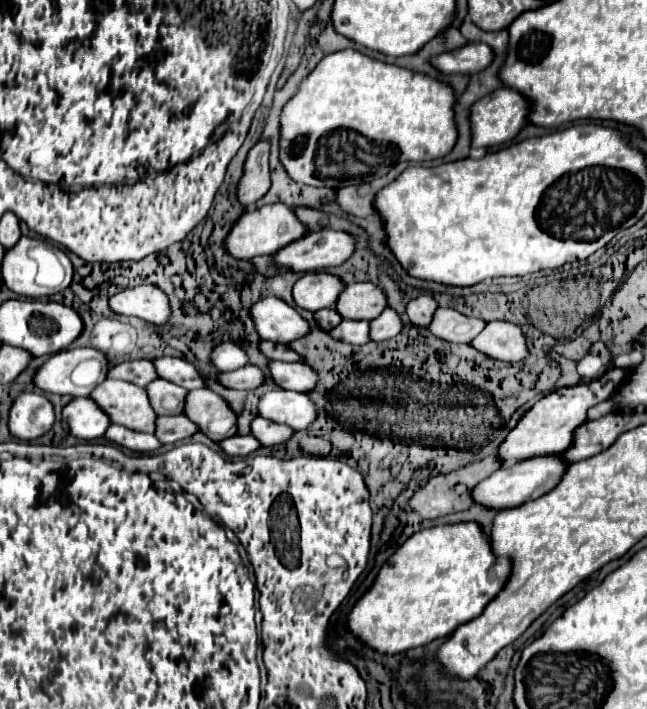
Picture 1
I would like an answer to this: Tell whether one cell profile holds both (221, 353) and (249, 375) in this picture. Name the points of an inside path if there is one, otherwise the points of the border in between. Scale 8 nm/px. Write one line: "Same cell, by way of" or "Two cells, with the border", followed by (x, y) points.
Two cells, with the border (220, 372), (236, 371), (237, 369), (241, 369), (241, 367), (245, 367), (245, 365), (248, 365)

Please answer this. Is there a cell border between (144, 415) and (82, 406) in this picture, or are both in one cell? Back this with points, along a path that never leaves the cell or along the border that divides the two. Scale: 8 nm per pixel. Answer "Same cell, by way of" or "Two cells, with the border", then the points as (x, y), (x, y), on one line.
Two cells, with the border (91, 396), (91, 399), (94, 399), (94, 402), (97, 403), (97, 405), (101, 407), (101, 409), (105, 411), (107, 415), (109, 415), (112, 424)

